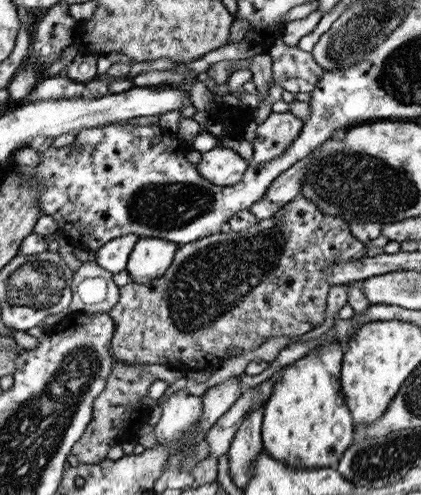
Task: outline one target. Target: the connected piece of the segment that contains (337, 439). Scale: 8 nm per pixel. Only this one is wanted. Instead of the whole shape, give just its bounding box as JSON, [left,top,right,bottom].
[261,341,355,468]

